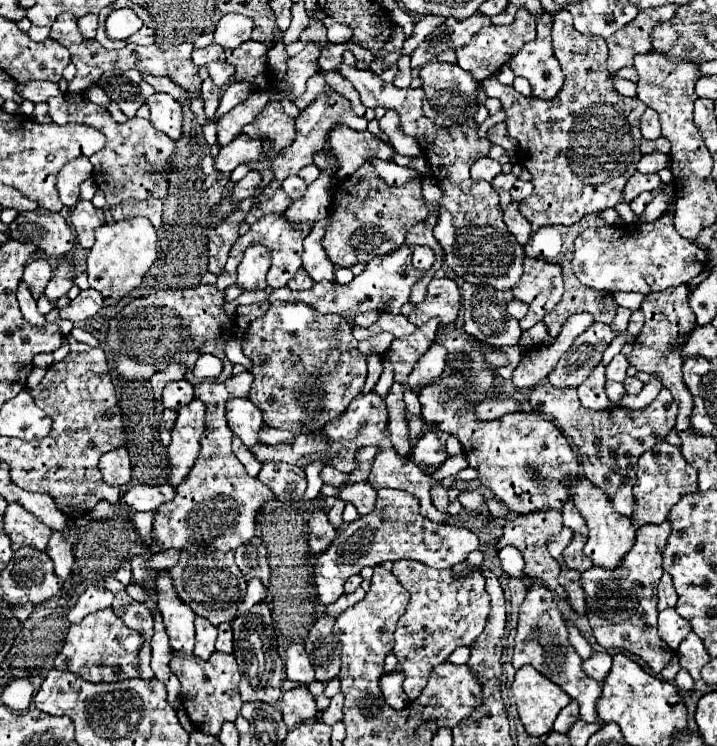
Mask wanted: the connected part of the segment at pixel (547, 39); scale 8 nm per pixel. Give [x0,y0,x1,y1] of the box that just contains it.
[509,12,565,100]

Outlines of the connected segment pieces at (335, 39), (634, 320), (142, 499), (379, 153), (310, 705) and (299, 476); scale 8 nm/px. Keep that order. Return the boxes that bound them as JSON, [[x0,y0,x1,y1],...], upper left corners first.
[[323,16,353,44],[627,310,644,337],[123,486,175,512],[329,126,395,182],[279,686,317,728],[257,462,307,504]]

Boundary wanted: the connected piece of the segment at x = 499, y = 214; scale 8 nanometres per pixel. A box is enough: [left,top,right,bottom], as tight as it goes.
[339,64,525,290]

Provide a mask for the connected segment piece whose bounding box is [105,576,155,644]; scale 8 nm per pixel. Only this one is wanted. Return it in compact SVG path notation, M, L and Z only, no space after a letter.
M113 576L107 578L105 586L115 594L115 602L113 602L113 610L115 614L131 628L139 630L145 638L145 642L149 644L153 638L153 614L149 610L149 606L145 603L140 603L133 598L129 598L129 594L125 592L125 586L119 584Z

